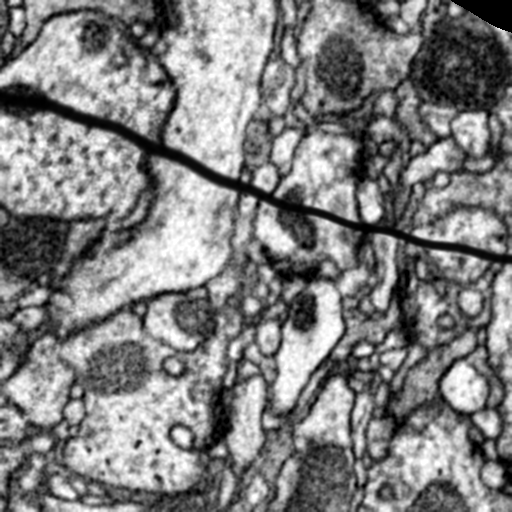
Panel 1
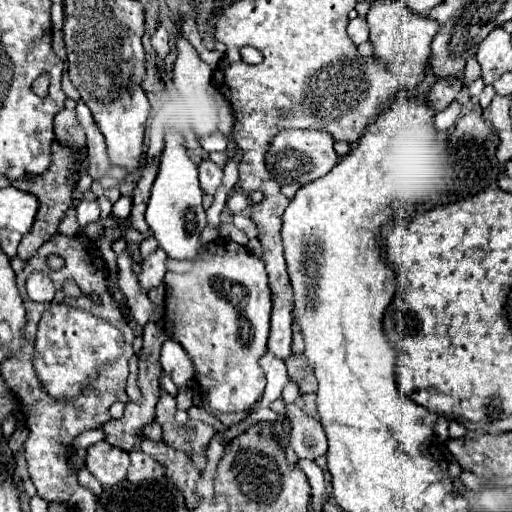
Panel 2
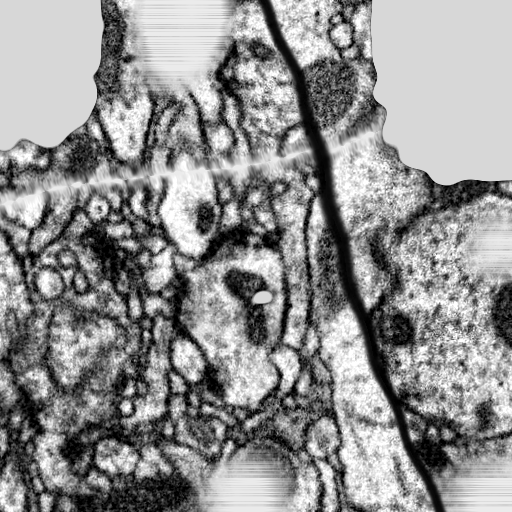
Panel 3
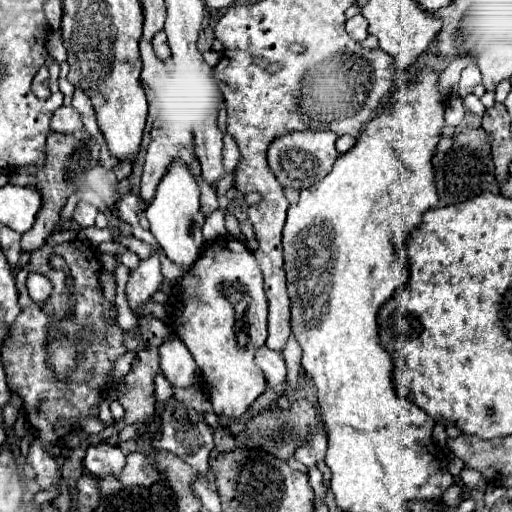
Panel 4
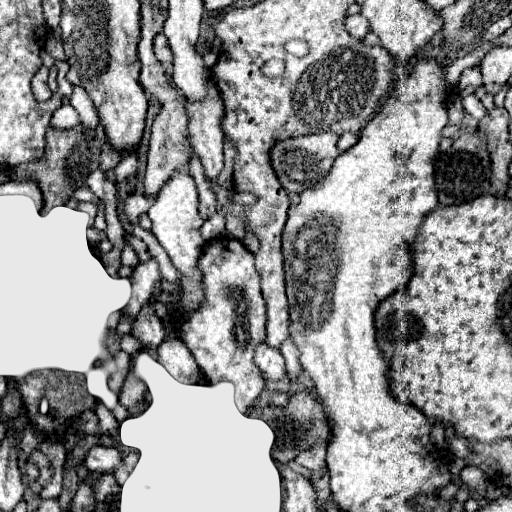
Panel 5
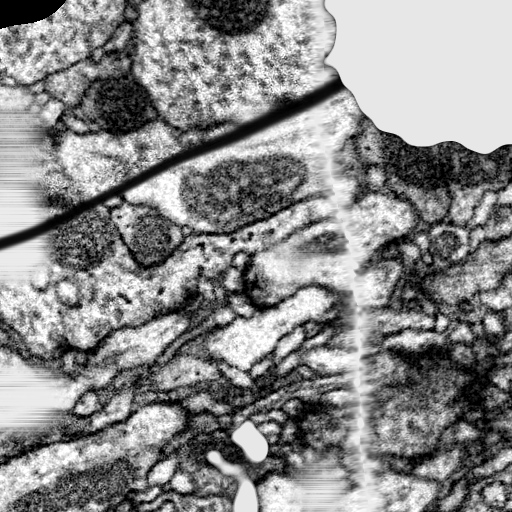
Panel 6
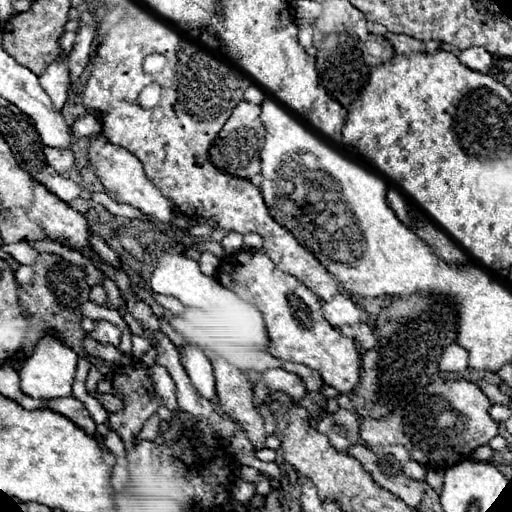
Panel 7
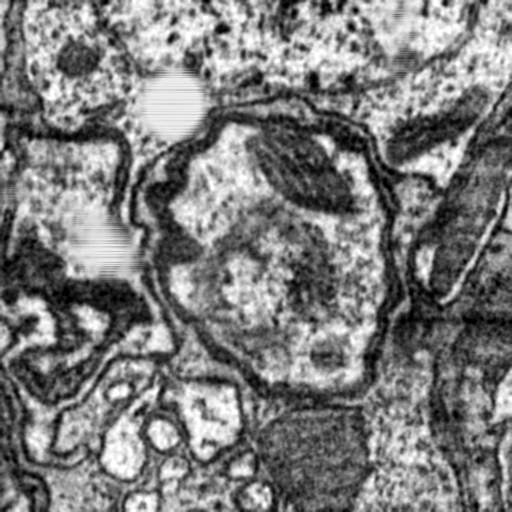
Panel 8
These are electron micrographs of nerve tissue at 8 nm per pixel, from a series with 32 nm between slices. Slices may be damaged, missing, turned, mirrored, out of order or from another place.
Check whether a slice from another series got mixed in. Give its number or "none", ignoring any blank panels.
8

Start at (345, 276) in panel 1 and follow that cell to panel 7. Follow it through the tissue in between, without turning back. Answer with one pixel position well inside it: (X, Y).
(193, 357)

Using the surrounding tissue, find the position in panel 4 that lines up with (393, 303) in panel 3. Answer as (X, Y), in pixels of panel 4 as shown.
(404, 298)

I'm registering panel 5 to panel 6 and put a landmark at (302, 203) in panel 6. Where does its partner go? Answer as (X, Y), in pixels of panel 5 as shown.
(284, 319)

